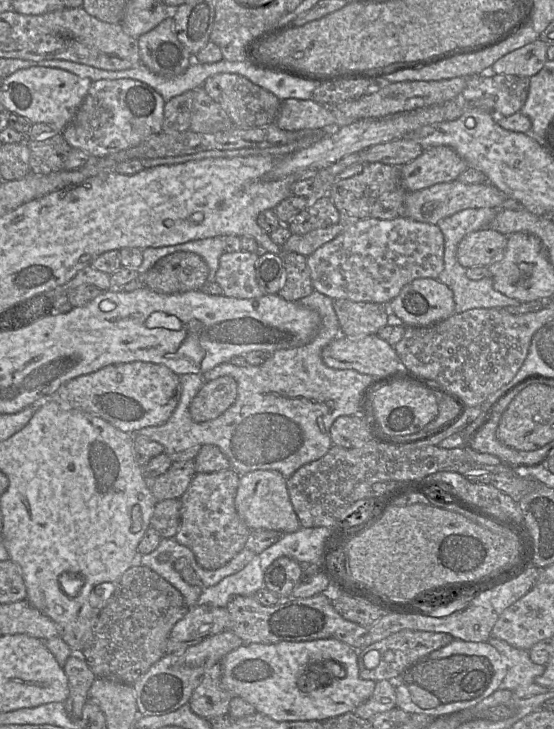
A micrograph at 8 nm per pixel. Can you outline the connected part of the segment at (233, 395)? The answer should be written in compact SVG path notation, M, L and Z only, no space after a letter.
M221 376L205 382L189 407L195 422L205 422L223 414L237 398L237 383L231 376Z

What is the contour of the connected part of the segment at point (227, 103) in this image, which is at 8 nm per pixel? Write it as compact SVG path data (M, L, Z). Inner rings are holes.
M215 74L207 78L202 87L208 96L228 114L236 128L254 128L275 124L280 113L281 100L242 75Z

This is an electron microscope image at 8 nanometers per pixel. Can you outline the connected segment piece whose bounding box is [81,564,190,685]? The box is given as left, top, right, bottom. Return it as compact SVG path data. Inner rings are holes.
M139 564L131 566L115 582L112 599L99 611L91 640L81 651L95 678L132 685L166 654L169 635L174 625L190 610L182 594L152 569Z

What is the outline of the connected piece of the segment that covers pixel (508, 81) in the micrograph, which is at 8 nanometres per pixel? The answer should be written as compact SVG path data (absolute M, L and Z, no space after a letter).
M487 68L479 75L463 76L467 78L467 85L461 96L474 104L473 108L492 111L496 116L510 116L520 112L529 92L529 77L509 74L495 74Z

